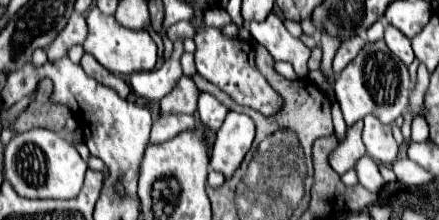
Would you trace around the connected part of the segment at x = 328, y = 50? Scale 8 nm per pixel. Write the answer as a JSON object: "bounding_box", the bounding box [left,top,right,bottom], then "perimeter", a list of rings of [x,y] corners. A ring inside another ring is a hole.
{"bounding_box":[321,31,343,83],"perimeter":[[[321,31],[321,49],[323,49],[321,71],[325,71],[325,79],[329,79],[329,83],[335,81],[335,75],[333,75],[333,69],[331,69],[331,61],[333,61],[333,55],[337,53],[339,43],[343,43],[343,39],[333,39],[333,35],[325,35]]]}

